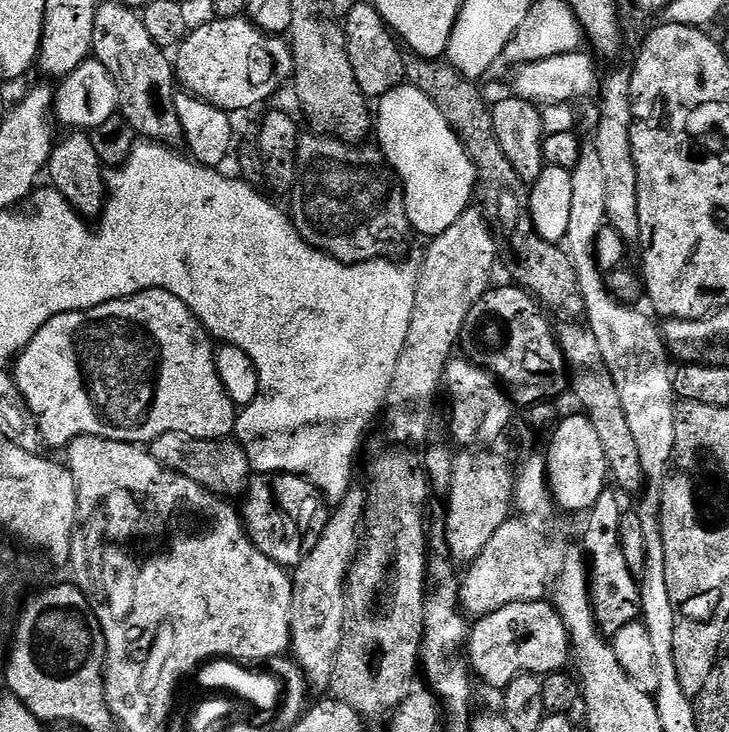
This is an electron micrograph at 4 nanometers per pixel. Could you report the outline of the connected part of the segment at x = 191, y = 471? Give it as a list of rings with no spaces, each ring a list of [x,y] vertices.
[[[162,434],[162,438],[152,441],[150,451],[158,462],[162,462],[162,466],[190,478],[190,482],[198,482],[198,486],[221,498],[243,497],[254,472],[243,446],[232,438],[195,440],[182,434]]]

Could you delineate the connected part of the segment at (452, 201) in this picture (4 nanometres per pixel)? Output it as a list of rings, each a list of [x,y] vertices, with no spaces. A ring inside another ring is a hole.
[[[405,82],[379,97],[374,108],[374,136],[380,139],[380,151],[400,178],[413,233],[431,238],[450,230],[473,203],[476,167],[438,106],[422,90]]]

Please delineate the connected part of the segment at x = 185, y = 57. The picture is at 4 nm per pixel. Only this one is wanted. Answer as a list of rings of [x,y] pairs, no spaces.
[[[243,15],[212,18],[209,24],[195,25],[178,45],[176,54],[179,75],[184,75],[183,87],[229,114],[266,103],[294,76],[291,43],[283,35],[263,32]]]

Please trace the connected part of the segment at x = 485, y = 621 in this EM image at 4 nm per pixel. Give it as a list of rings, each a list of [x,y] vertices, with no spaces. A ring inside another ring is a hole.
[[[547,599],[514,602],[479,617],[471,625],[466,645],[466,659],[475,679],[497,690],[507,688],[520,675],[530,674],[543,678],[552,672],[565,671],[569,667],[571,656],[572,640],[568,636],[562,618],[556,612],[556,607]]]

